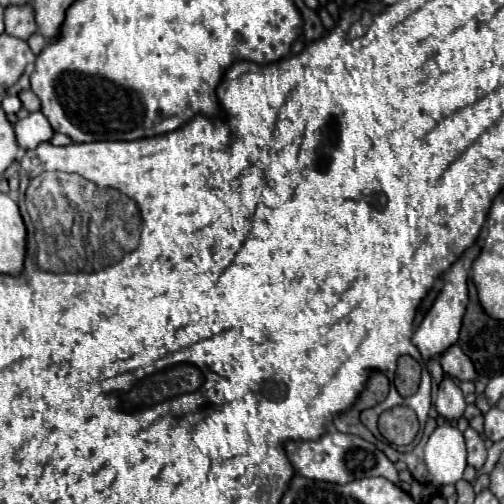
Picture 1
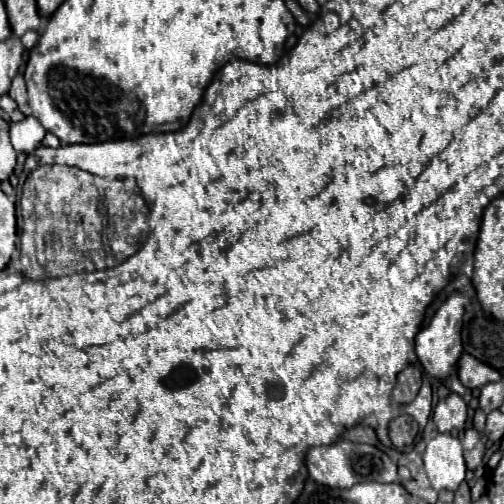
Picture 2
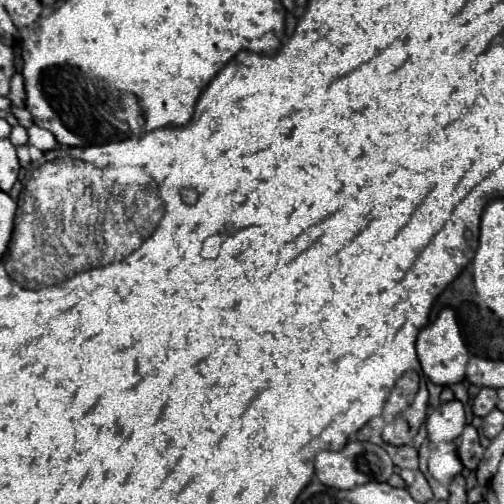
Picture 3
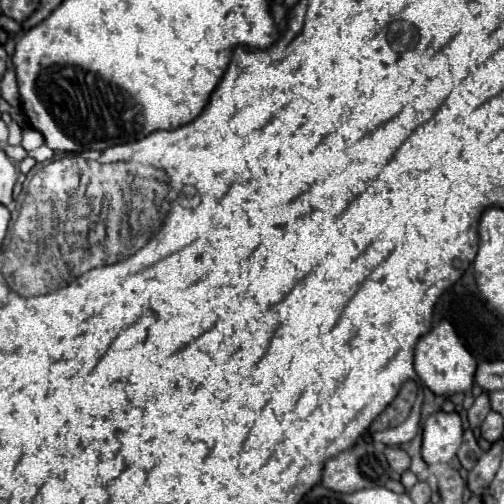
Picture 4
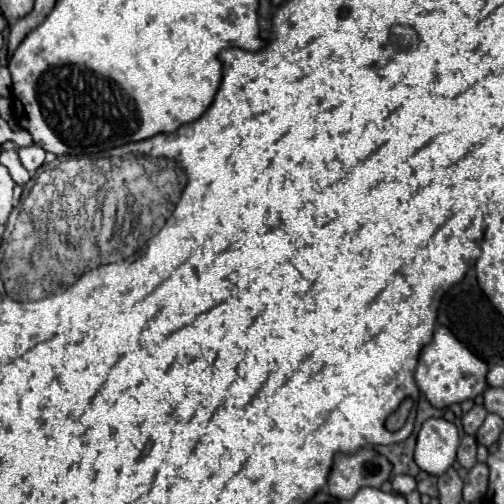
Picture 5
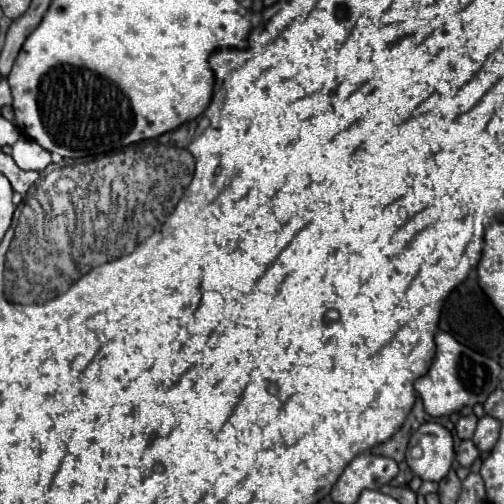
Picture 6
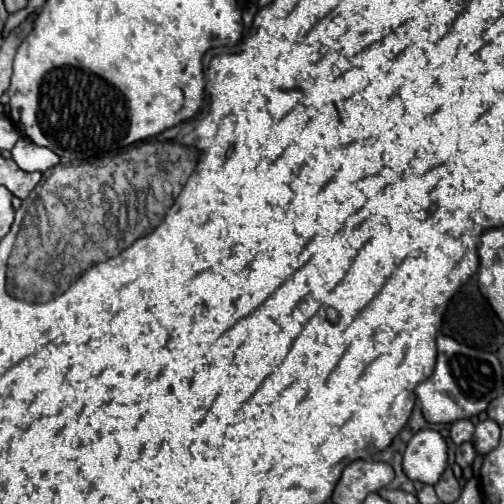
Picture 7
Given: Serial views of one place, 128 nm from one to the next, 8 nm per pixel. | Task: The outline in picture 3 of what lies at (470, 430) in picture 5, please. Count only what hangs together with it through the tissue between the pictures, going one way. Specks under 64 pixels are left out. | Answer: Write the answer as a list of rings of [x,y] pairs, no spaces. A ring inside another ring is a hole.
[[[480,388],[478,396],[474,398],[472,410],[476,416],[484,418],[496,406],[496,390],[494,388]]]

